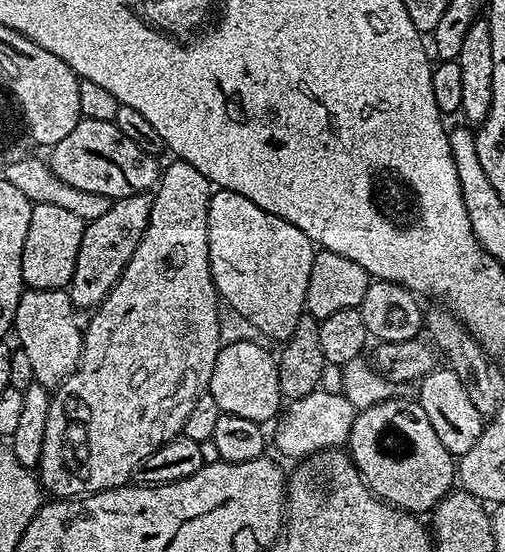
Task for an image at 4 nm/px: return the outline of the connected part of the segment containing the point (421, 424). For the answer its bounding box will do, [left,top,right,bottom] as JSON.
[347,397,455,512]

